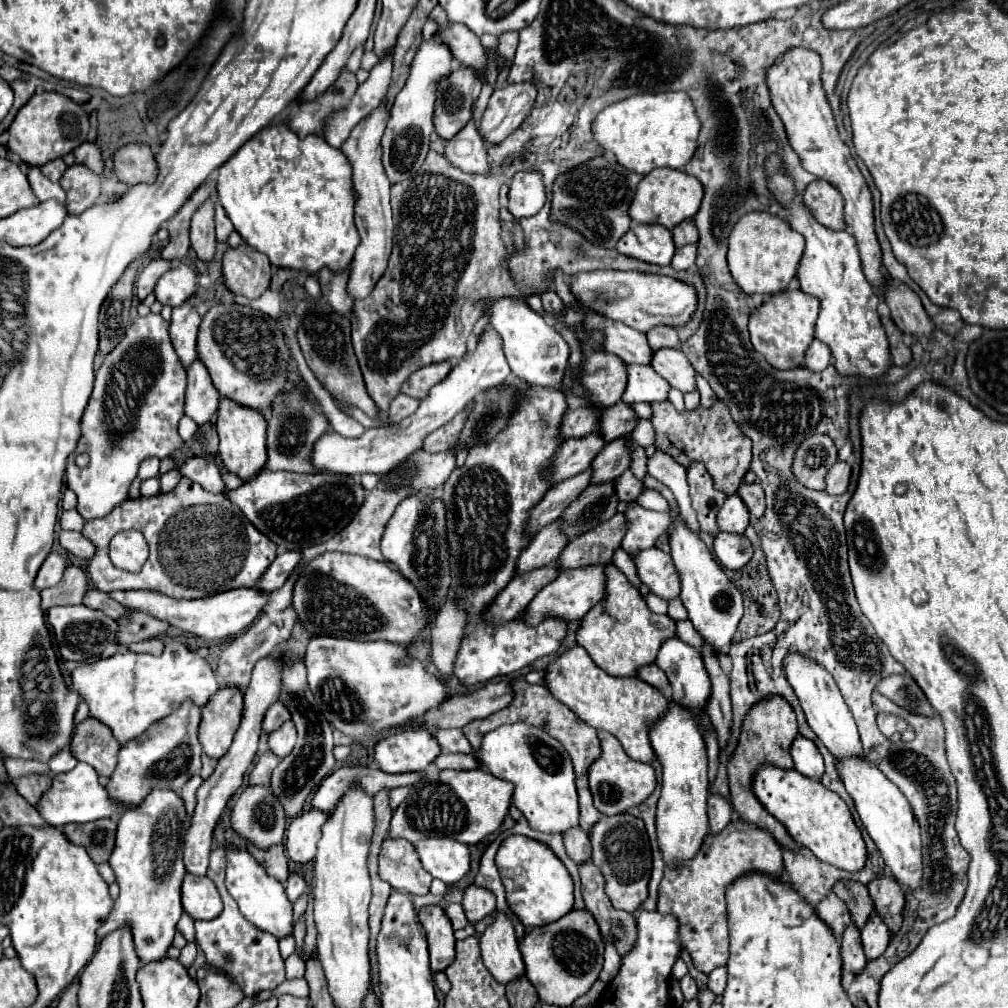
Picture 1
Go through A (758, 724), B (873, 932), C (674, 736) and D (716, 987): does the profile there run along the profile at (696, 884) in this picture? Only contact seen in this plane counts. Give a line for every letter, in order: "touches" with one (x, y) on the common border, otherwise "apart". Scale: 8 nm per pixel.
A: touches (760, 828)
B: apart
C: touches (692, 858)
D: touches (716, 968)

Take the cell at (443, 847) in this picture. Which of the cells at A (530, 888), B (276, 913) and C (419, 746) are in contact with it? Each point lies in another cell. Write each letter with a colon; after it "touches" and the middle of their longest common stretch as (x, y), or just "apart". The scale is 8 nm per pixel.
A: apart
B: apart
C: apart

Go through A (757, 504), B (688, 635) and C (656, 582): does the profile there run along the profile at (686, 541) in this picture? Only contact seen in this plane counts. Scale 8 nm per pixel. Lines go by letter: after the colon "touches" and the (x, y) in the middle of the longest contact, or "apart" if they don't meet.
A: apart
B: touches (696, 630)
C: touches (677, 572)

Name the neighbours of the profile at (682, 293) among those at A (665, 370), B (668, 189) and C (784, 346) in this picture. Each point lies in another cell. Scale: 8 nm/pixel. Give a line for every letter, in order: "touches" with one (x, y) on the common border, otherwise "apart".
A: apart
B: apart
C: apart

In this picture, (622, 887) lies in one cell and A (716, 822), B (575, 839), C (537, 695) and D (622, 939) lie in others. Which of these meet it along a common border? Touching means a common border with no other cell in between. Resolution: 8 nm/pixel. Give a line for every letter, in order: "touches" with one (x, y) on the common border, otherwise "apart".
A: apart
B: touches (590, 845)
C: touches (594, 824)
D: touches (605, 891)

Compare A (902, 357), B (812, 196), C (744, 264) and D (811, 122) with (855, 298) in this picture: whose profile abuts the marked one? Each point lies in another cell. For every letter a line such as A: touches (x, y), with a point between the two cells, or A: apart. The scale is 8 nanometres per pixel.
A: touches (888, 341)
B: touches (816, 220)
C: touches (804, 243)
D: touches (861, 265)

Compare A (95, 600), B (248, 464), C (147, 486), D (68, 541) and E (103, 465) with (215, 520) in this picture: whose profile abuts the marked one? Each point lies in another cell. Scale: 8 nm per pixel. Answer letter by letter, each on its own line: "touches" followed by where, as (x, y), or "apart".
A: touches (99, 589)
B: apart
C: touches (150, 496)
D: touches (93, 544)
E: touches (108, 512)

